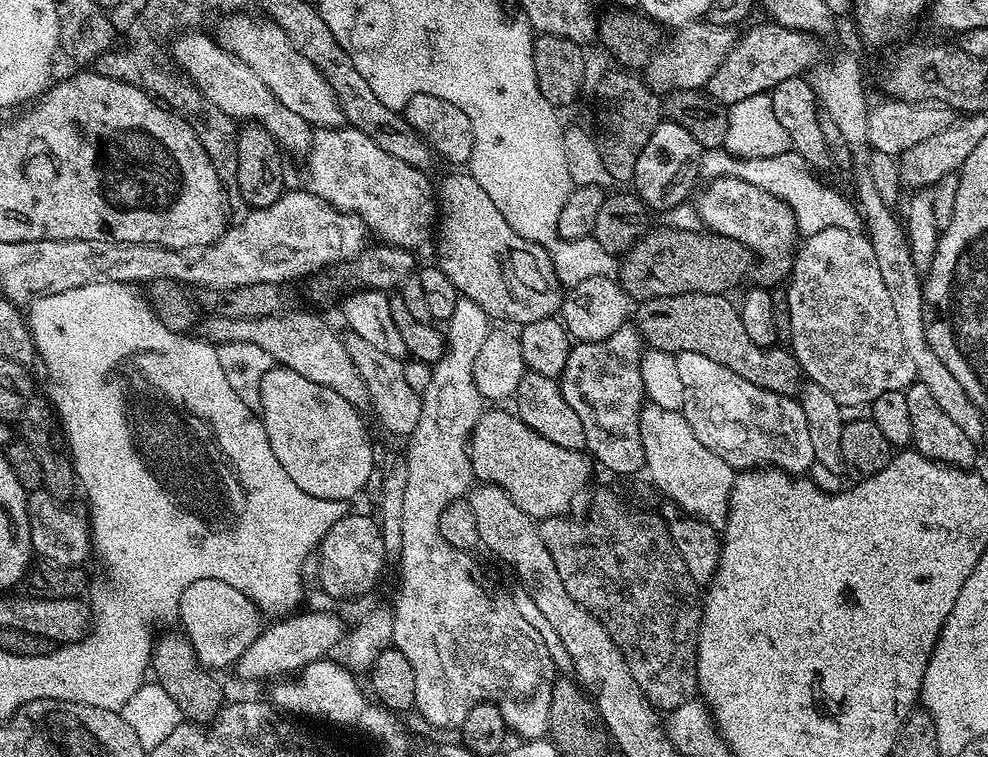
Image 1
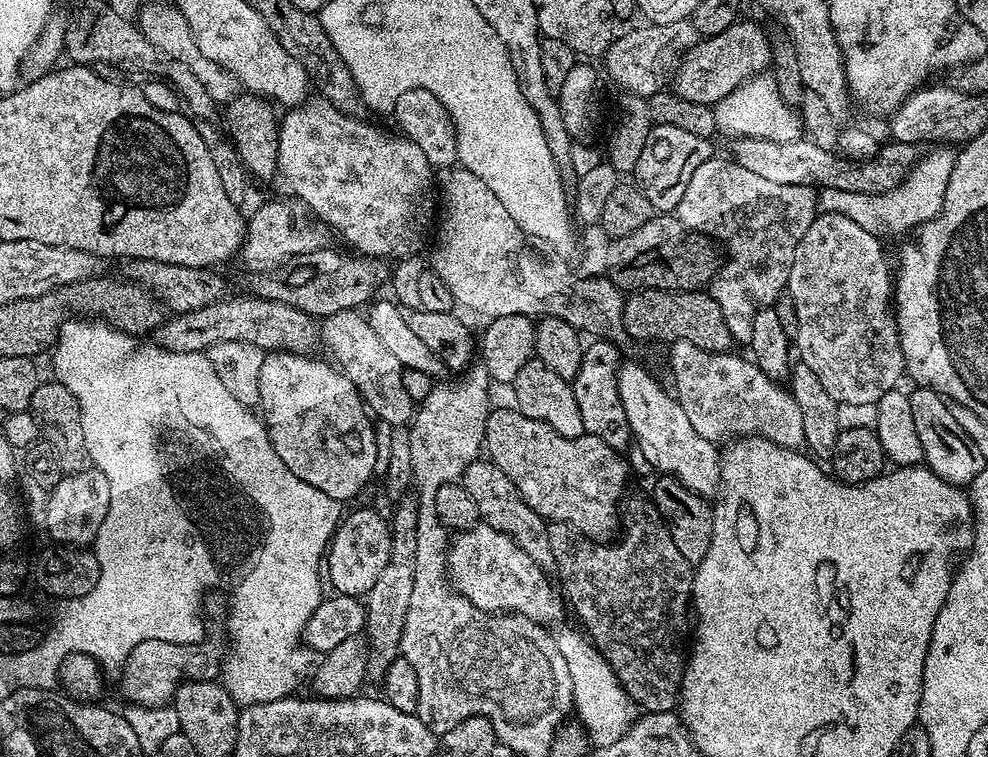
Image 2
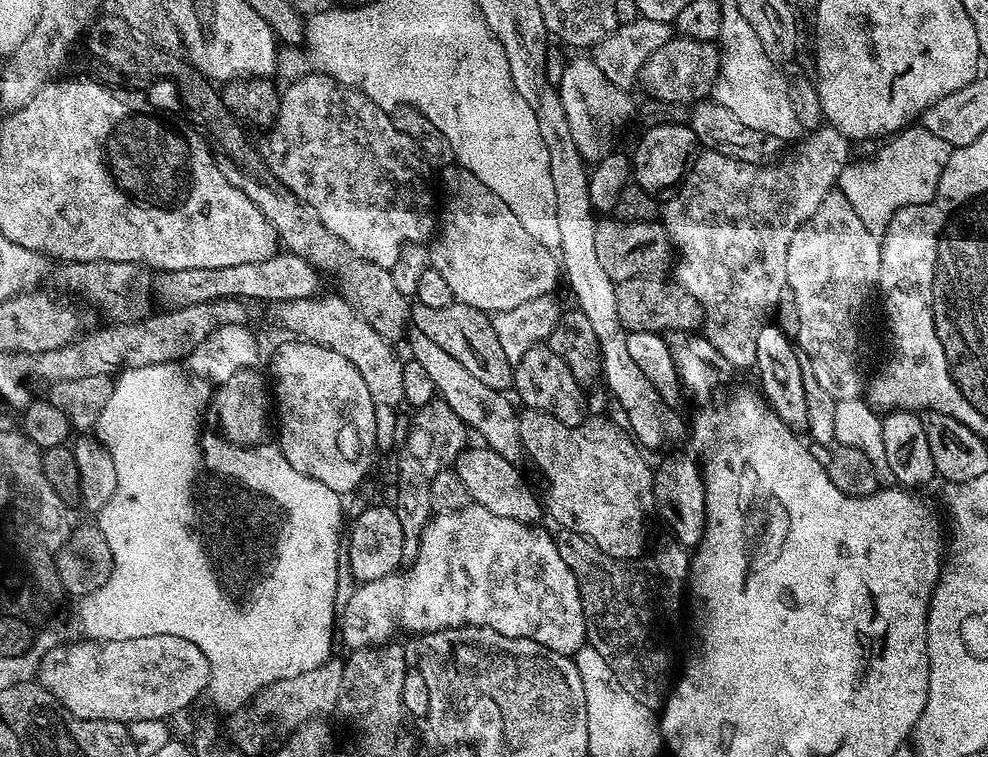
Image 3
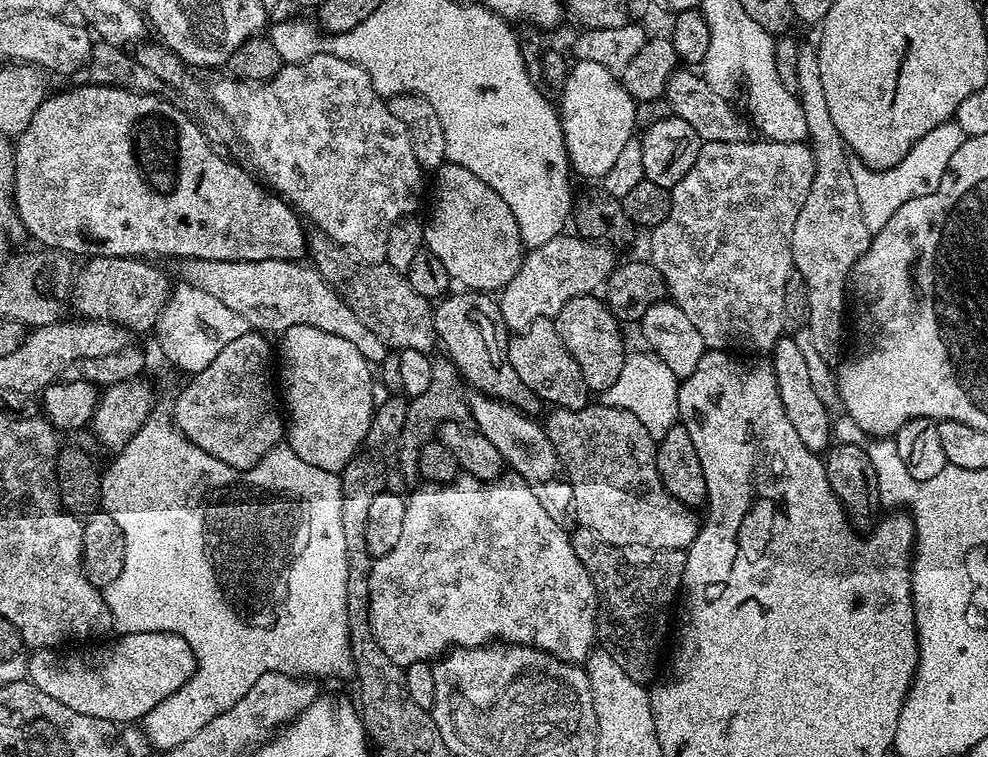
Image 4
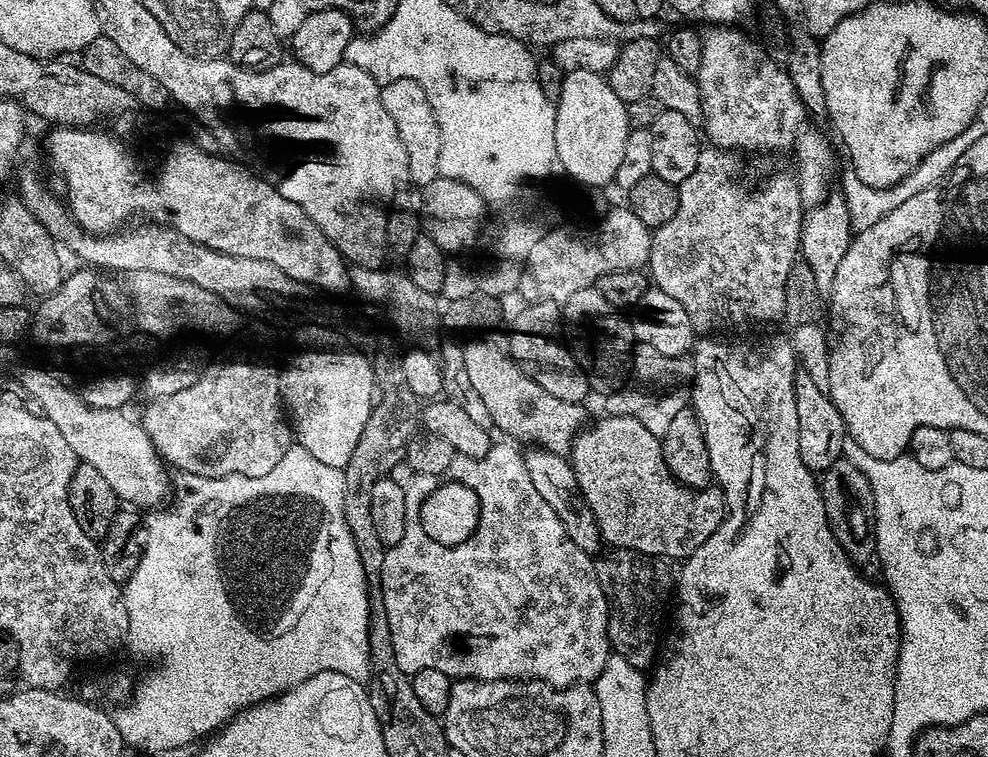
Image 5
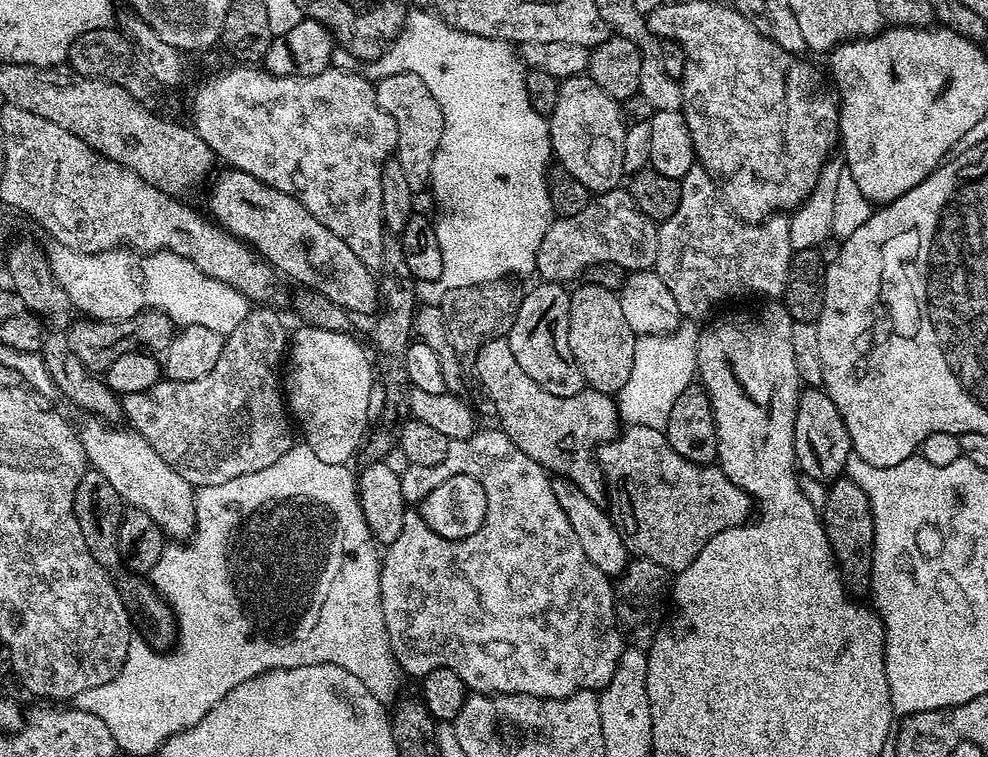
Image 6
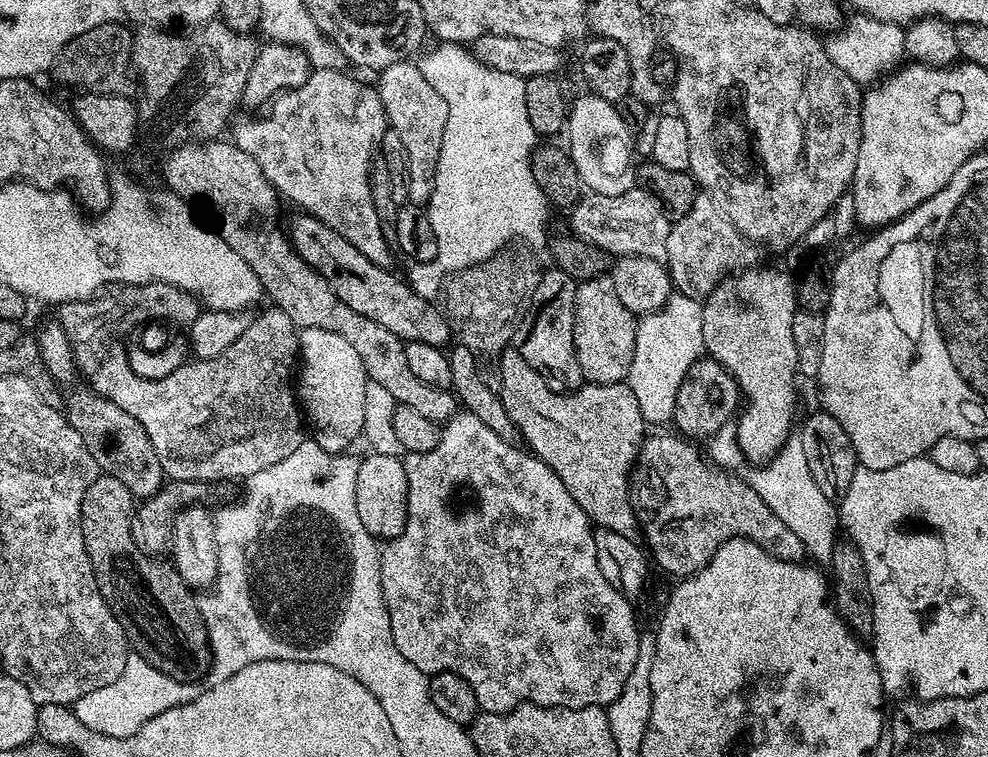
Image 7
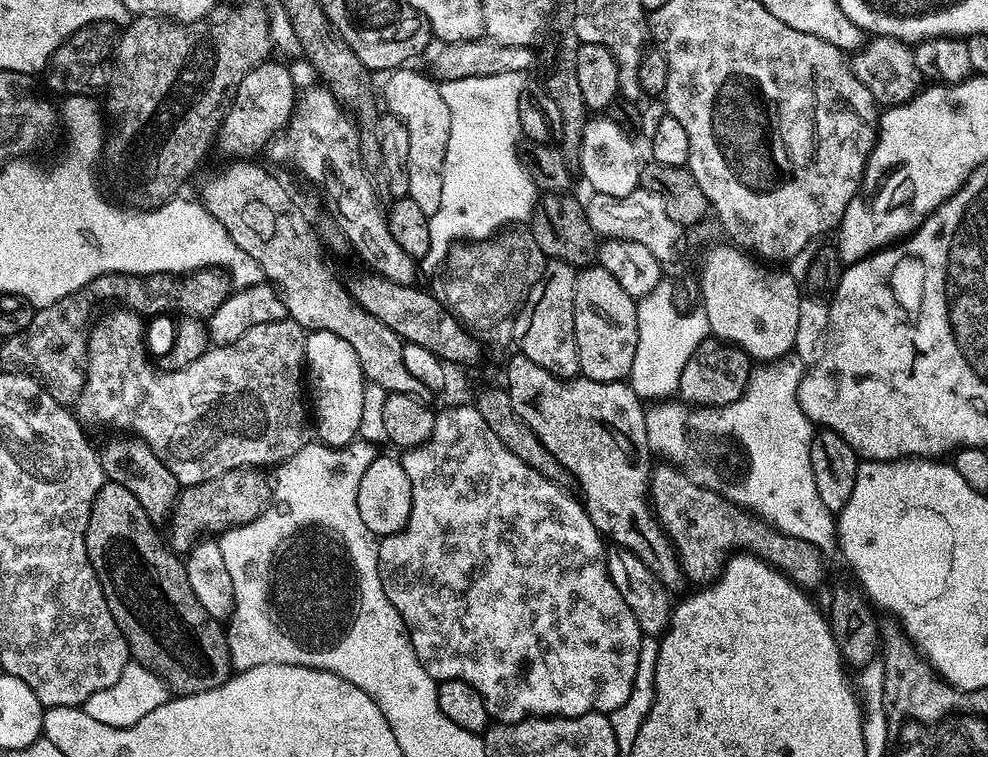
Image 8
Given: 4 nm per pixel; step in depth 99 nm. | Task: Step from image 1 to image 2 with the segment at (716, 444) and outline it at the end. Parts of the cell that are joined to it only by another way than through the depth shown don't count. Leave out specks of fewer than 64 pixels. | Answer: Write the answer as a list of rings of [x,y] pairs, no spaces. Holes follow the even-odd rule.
[[[685,340],[675,341],[671,348],[675,395],[702,438],[720,442],[733,434],[759,434],[783,448],[805,447],[798,402],[791,391],[771,380],[755,363],[748,361],[747,364],[742,357],[732,356],[731,351],[707,352]]]

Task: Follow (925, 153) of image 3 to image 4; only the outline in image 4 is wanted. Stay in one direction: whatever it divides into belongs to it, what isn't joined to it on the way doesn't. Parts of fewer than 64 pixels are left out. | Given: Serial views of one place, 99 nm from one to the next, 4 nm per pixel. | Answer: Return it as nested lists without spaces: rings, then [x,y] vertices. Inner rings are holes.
[[[949,122],[928,131],[892,168],[873,169],[859,157],[851,157],[848,162],[850,174],[854,179],[863,221],[868,230],[880,232],[905,202],[933,193],[945,176],[945,170],[951,167],[952,158],[965,138],[964,131],[955,122]]]

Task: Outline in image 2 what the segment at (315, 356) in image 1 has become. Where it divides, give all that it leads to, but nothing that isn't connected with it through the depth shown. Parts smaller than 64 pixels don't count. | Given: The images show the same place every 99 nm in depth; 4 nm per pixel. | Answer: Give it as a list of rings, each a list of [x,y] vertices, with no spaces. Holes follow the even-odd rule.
[[[251,294],[231,295],[216,304],[203,306],[193,312],[176,314],[168,318],[158,329],[159,347],[172,352],[207,353],[218,342],[246,342],[250,346],[269,352],[299,352],[308,354],[321,339],[322,332],[317,321],[294,306],[282,302],[260,300]]]

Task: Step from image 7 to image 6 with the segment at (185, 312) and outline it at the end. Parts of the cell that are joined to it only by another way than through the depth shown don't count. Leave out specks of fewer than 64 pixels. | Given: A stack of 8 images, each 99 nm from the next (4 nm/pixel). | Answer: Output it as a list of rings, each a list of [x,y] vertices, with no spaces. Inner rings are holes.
[[[149,310],[140,312],[128,320],[114,320],[111,322],[97,322],[91,318],[80,318],[80,321],[73,326],[70,331],[70,339],[72,342],[72,351],[78,354],[78,358],[90,371],[100,374],[111,366],[116,358],[122,354],[133,351],[137,346],[147,346],[153,353],[162,354],[170,346],[170,342],[174,342],[176,333],[178,331],[177,325],[172,323],[172,320],[164,312]]]

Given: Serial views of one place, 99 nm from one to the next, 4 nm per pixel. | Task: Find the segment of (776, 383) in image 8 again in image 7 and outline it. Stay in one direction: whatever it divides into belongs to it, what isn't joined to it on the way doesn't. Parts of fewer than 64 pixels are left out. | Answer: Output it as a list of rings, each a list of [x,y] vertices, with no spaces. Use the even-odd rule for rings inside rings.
[[[789,435],[787,442],[779,448],[763,466],[755,469],[756,473],[750,477],[752,489],[802,538],[807,555],[817,565],[831,565],[834,546],[838,543],[838,529],[840,528],[840,517],[837,505],[822,490],[818,490],[818,482],[814,482],[814,474],[810,474],[810,466],[806,462],[806,450],[802,450],[802,442],[799,435]]]

